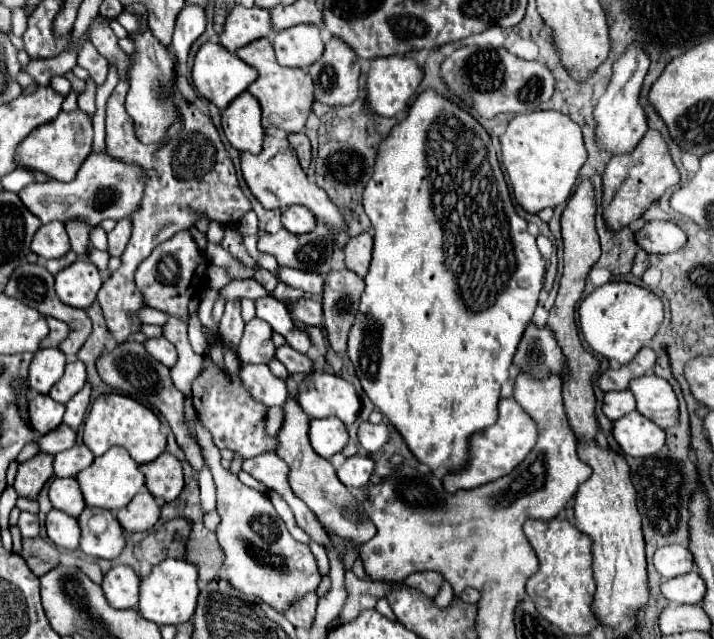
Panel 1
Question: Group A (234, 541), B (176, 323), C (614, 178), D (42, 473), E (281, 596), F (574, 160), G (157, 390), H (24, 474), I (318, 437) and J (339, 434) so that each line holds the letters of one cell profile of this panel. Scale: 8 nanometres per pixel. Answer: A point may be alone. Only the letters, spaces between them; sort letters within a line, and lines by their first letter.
A E
B
C
D H
F
G
I J

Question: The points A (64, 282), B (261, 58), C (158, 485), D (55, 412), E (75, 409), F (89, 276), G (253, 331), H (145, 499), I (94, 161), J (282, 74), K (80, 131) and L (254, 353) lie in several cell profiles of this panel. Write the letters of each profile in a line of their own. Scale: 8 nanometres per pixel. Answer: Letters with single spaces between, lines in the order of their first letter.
A F
B J
C
D
E
G L
H
I
K

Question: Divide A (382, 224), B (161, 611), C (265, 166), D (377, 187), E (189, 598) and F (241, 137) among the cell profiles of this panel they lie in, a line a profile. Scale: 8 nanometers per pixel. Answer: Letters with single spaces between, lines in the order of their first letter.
A D
B E
C
F

